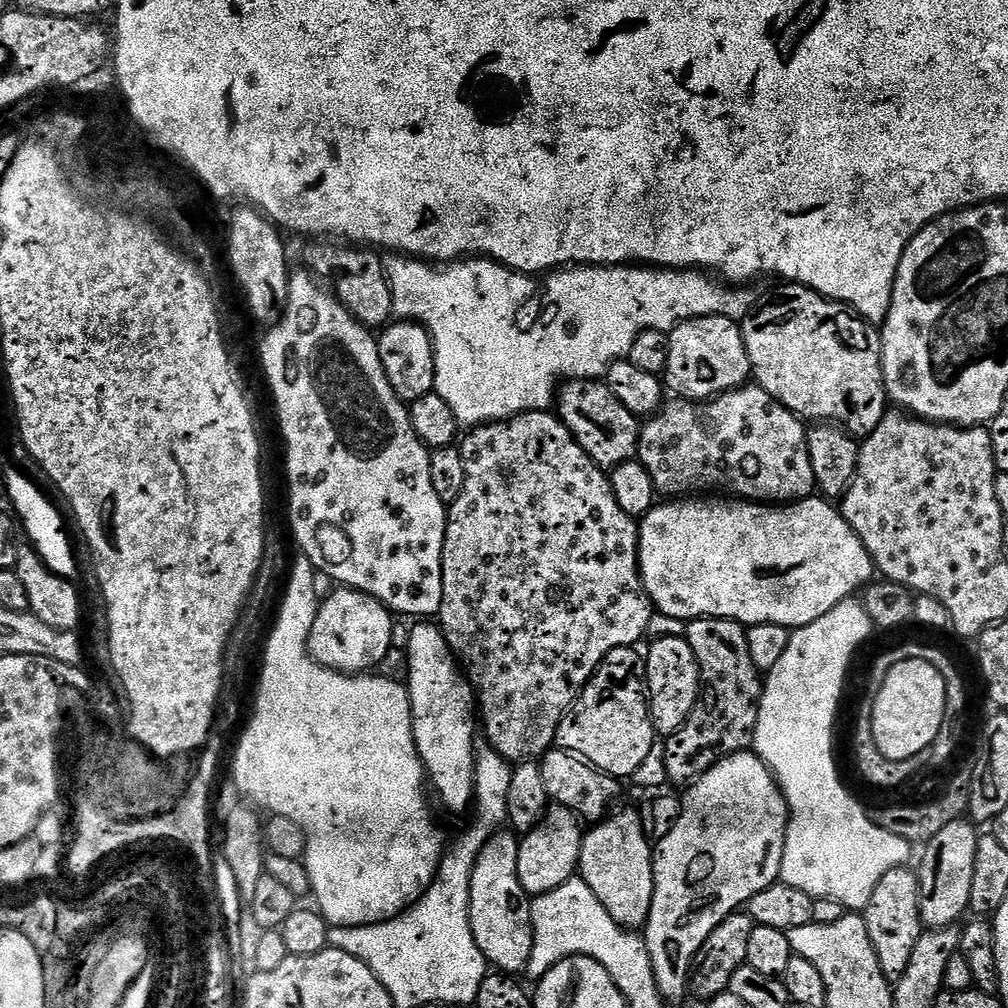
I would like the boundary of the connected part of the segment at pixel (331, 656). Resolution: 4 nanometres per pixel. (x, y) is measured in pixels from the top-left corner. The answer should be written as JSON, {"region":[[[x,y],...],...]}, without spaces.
{"region":[[[337,587],[323,597],[308,639],[308,654],[315,663],[335,672],[368,674],[393,651],[393,613],[382,602],[353,588]]]}

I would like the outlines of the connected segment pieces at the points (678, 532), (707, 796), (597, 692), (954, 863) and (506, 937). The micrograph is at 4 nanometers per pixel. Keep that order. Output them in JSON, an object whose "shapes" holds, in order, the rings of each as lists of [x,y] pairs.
{"shapes":[[[[816,494],[809,496],[807,500],[797,500],[783,506],[769,506],[764,502],[749,502],[739,498],[676,498],[671,502],[657,503],[639,521],[639,526],[640,580],[644,584],[644,591],[648,593],[648,599],[659,615],[685,622],[706,616],[721,616],[727,620],[737,620],[745,626],[777,624],[789,630],[804,628],[810,622],[822,618],[822,614],[834,610],[834,606],[838,606],[843,600],[855,597],[874,580],[874,565],[866,546],[862,546],[854,530],[844,521],[839,507]]],[[[755,751],[736,752],[732,756],[724,756],[706,774],[699,776],[693,784],[687,785],[685,796],[682,796],[682,807],[679,816],[673,820],[667,832],[659,837],[660,841],[655,841],[652,853],[652,869],[654,870],[654,902],[650,906],[650,918],[642,929],[642,935],[648,944],[650,962],[654,966],[654,978],[658,982],[658,990],[665,998],[665,1001],[680,1000],[690,992],[690,977],[692,975],[692,965],[700,947],[714,934],[717,926],[737,911],[741,906],[747,905],[754,894],[766,890],[769,886],[780,880],[780,867],[782,866],[784,837],[788,826],[788,801],[784,798],[784,791],[776,783],[776,777],[769,770],[767,764],[756,755]]],[[[635,647],[615,648],[593,674],[591,682],[582,689],[572,711],[567,712],[556,731],[555,747],[572,752],[580,759],[588,761],[594,768],[617,778],[632,778],[638,766],[646,759],[646,754],[654,746],[658,737],[652,725],[652,716],[648,712],[646,695],[646,660],[636,653]]],[[[962,818],[950,822],[921,851],[922,860],[916,872],[920,878],[919,916],[921,923],[927,929],[951,927],[969,909],[971,883],[974,880],[974,861],[979,840],[978,832],[975,832],[973,827],[975,827],[973,823]]],[[[511,830],[496,832],[494,838],[482,846],[470,878],[470,926],[474,942],[478,942],[478,950],[482,950],[489,965],[504,974],[523,973],[534,946],[532,900],[518,878],[519,849],[517,833]]]]}

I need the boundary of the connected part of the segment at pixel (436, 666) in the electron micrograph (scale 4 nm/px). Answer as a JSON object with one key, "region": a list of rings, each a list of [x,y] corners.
{"region":[[[420,622],[410,634],[406,649],[408,655],[408,680],[406,687],[412,703],[412,729],[418,754],[424,763],[427,783],[436,791],[436,796],[452,812],[467,813],[473,807],[476,795],[474,766],[476,765],[476,732],[478,736],[478,708],[474,703],[474,689],[468,683],[452,647],[446,642],[444,631],[432,622]]]}

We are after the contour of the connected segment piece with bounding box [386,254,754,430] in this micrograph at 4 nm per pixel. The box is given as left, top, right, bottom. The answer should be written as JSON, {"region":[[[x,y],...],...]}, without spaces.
{"region":[[[392,254],[387,257],[386,271],[392,291],[393,317],[411,320],[428,329],[436,351],[434,390],[446,398],[450,410],[454,410],[454,418],[468,430],[481,424],[510,420],[524,412],[551,409],[554,393],[561,382],[607,377],[609,366],[628,357],[638,334],[667,334],[682,322],[707,316],[725,316],[740,322],[754,307],[751,294],[744,292],[748,290],[733,290],[700,270],[569,266],[547,273],[539,284],[536,281],[539,279],[487,258],[465,258],[447,266],[433,266],[422,260]]]}

